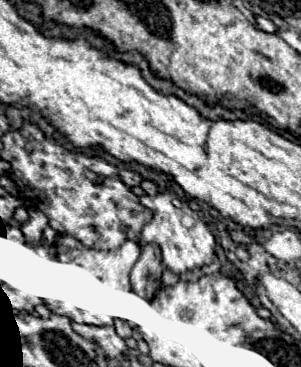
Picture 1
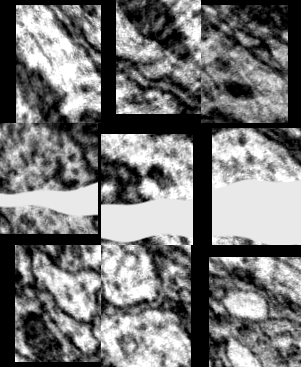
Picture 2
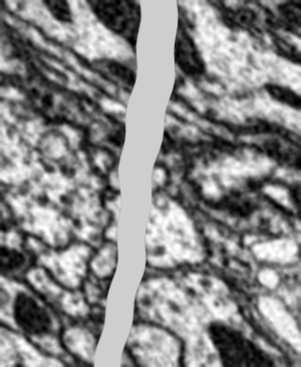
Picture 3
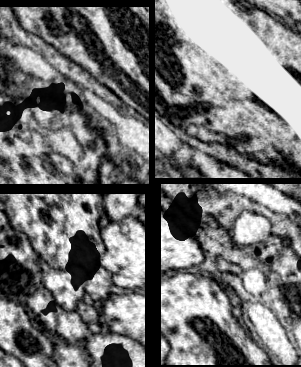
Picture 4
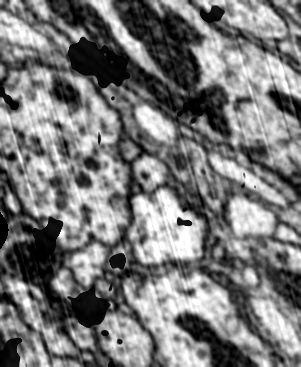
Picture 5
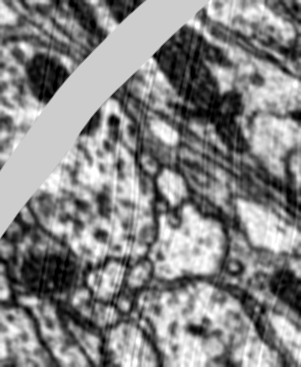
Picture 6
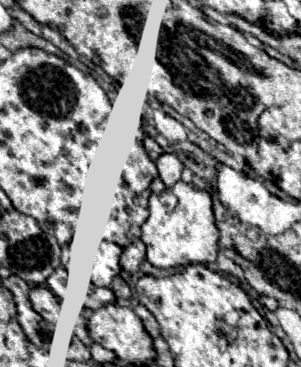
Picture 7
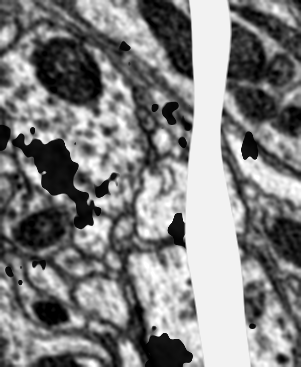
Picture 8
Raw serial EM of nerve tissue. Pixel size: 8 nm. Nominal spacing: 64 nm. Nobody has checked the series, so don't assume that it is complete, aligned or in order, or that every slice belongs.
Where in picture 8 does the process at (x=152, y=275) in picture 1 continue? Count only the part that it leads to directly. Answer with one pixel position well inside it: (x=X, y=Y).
(x=125, y=227)

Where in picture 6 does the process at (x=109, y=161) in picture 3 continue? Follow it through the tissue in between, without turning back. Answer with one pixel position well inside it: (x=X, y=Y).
(x=148, y=164)

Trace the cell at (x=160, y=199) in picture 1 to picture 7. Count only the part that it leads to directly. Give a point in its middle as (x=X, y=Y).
(x=188, y=233)

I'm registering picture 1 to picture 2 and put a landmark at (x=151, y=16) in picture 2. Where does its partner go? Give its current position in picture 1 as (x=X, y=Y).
(x=154, y=17)

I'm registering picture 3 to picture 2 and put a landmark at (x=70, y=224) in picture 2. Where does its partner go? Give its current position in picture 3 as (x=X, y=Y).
(x=74, y=208)

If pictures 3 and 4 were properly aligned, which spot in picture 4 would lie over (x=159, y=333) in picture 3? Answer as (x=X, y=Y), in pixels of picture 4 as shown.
(x=132, y=347)

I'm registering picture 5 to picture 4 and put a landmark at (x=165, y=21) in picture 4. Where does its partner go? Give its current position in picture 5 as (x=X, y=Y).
(x=175, y=14)

